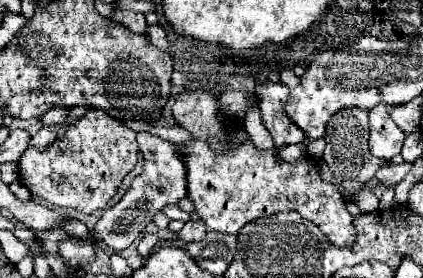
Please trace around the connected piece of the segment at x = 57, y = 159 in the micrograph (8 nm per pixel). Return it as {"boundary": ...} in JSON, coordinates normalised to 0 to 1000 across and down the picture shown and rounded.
{"boundary":[[[213,388],[109,540],[71,525],[52,554],[43,583],[47,655],[57,655],[80,705],[104,712],[123,741],[165,748],[161,777],[199,799],[217,827],[232,791],[232,770],[217,766],[236,755],[239,777],[251,759],[251,734],[274,701],[284,655],[322,597],[326,540],[317,525],[326,525],[317,468],[260,424],[246,396]]]}

